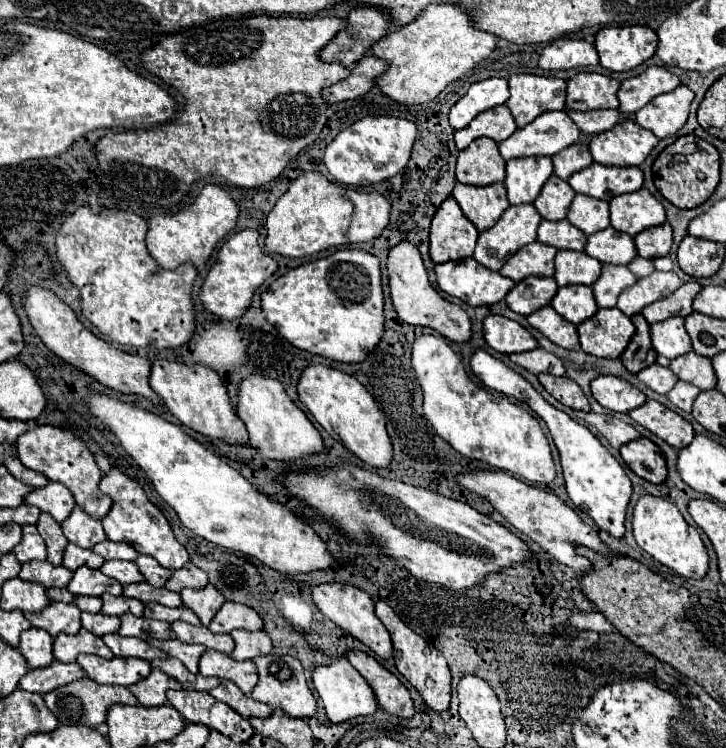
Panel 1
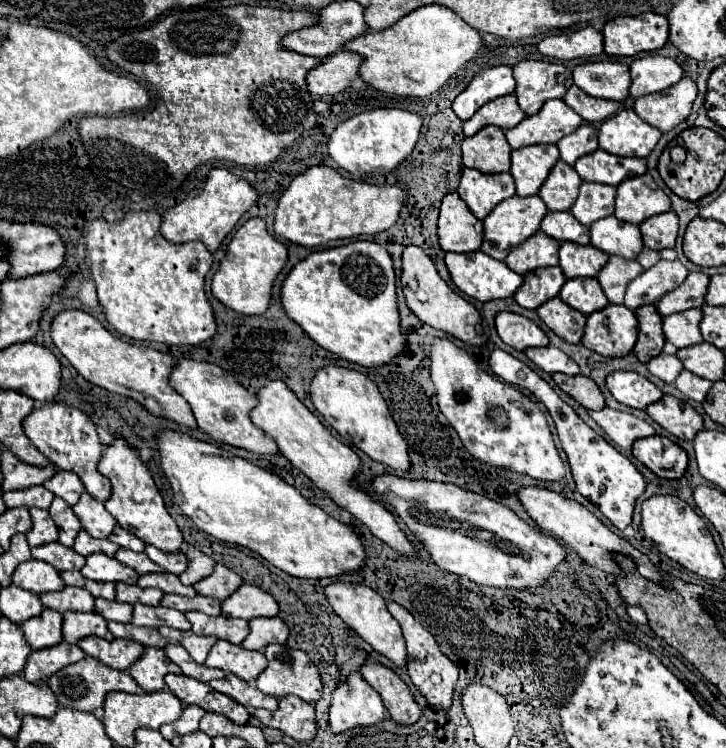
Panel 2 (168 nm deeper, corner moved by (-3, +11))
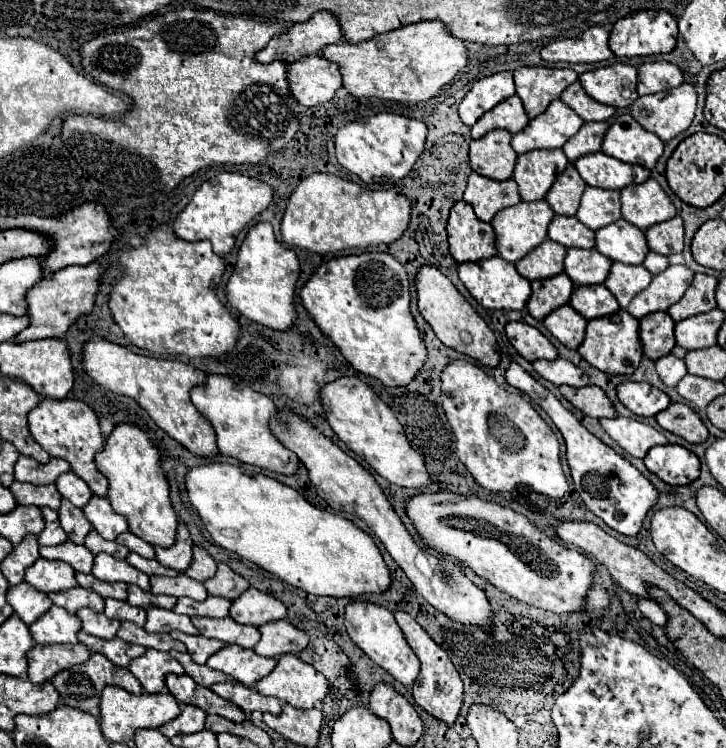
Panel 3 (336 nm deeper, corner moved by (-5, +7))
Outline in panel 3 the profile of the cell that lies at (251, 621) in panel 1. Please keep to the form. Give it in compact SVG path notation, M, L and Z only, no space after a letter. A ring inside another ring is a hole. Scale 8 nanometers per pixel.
M248 588L240 598L232 602L230 616L238 624L262 626L266 622L286 618L286 606L270 594L264 594L256 588Z

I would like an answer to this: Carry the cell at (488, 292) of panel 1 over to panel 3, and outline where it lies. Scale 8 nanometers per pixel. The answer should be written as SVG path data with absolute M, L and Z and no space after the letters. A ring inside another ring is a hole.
M500 256L486 258L480 262L464 262L458 266L458 274L470 294L488 310L524 310L532 294L530 282L518 274L514 264L502 260Z

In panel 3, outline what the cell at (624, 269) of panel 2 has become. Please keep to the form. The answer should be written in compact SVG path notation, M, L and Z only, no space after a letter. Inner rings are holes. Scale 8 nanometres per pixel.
M614 262L604 286L616 296L622 310L628 308L634 294L642 292L650 284L652 276L644 266L628 266L622 262Z

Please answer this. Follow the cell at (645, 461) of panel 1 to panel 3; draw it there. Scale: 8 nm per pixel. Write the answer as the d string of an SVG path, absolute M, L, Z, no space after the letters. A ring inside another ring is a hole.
M678 444L654 446L646 454L644 464L660 480L672 486L686 486L700 476L698 456Z

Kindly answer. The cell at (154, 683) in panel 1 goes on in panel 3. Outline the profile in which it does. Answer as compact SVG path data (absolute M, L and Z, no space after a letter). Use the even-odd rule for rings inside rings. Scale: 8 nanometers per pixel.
M146 650L142 656L134 658L128 666L128 670L138 678L138 682L142 684L142 688L150 694L156 694L164 688L164 678L170 672L168 662L172 662L174 658L168 652L160 652L160 650Z

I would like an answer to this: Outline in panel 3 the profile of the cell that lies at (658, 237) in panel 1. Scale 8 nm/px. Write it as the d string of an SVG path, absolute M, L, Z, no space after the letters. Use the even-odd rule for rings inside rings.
M674 216L672 220L666 220L662 224L654 224L652 228L646 230L646 238L648 238L648 246L652 252L658 254L674 254L674 252L682 252L684 248L684 226L682 226L682 218Z

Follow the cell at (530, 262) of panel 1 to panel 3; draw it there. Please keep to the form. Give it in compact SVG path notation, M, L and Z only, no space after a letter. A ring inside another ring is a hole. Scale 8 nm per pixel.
M546 240L538 248L534 248L530 254L526 254L522 260L516 262L516 270L532 280L540 278L550 278L556 274L564 272L564 258L566 258L566 248L560 246L558 242Z

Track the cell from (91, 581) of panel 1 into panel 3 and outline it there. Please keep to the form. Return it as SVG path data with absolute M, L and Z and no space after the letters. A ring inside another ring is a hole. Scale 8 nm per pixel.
M110 554L96 556L92 574L106 582L126 582L126 584L136 584L142 590L150 590L150 578L144 572L136 570L126 560L118 560Z

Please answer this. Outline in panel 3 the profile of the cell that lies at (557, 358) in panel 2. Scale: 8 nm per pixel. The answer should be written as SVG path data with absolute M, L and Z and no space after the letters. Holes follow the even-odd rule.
M558 358L558 360L536 360L534 362L534 370L548 382L552 382L554 386L562 386L562 384L568 384L572 388L582 388L582 386L588 386L590 380L588 376L574 364L570 364L568 360L564 358Z

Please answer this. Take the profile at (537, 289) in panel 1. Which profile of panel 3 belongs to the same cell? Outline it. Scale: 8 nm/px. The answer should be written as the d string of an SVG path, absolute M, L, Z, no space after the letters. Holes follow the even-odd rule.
M562 272L554 278L534 280L532 282L532 296L528 300L528 312L536 320L544 320L556 308L568 304L574 292L572 280Z

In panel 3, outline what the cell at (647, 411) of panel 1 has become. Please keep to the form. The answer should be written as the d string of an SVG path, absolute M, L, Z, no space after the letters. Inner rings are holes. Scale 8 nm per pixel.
M670 404L656 416L656 420L664 430L684 438L686 442L700 444L708 438L708 428L700 420L700 416L686 404Z

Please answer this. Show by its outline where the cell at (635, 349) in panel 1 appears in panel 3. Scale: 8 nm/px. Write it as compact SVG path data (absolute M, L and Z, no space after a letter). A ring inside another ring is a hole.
M654 312L640 320L640 342L644 354L650 360L658 360L660 356L672 352L672 348L676 346L674 326L676 322L668 312Z

